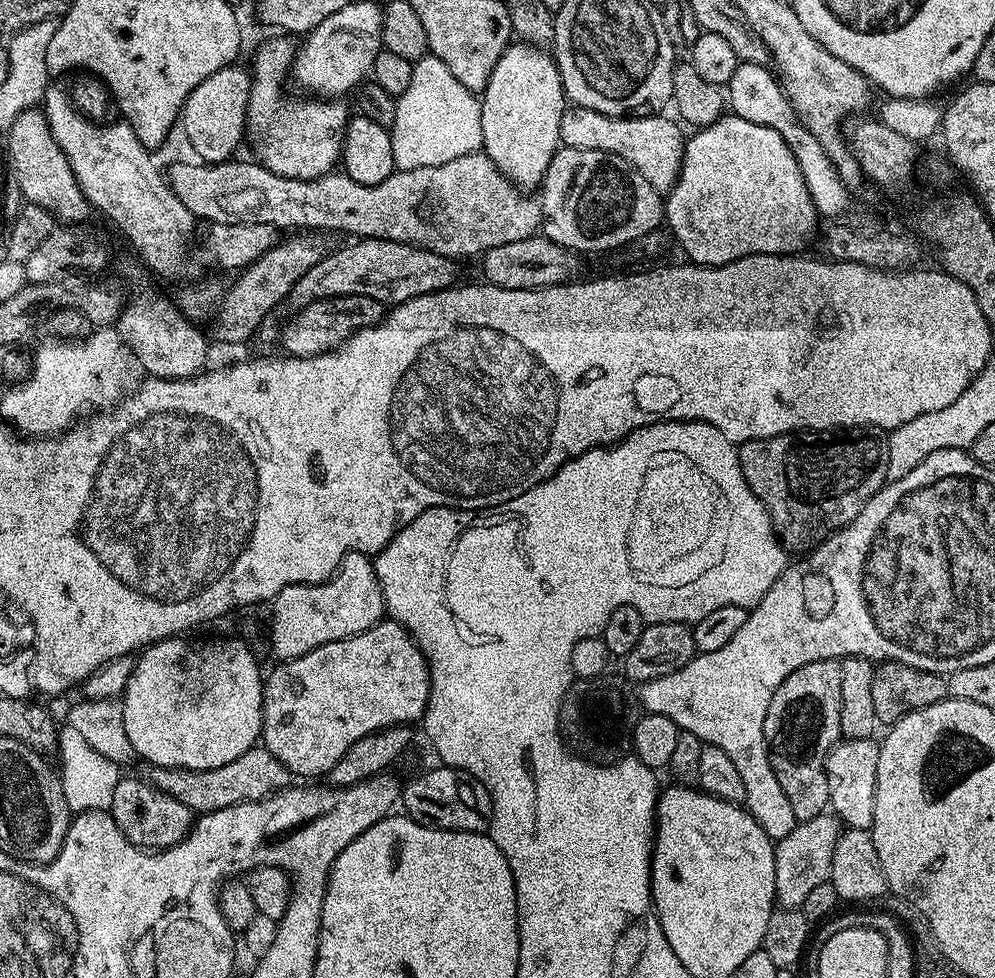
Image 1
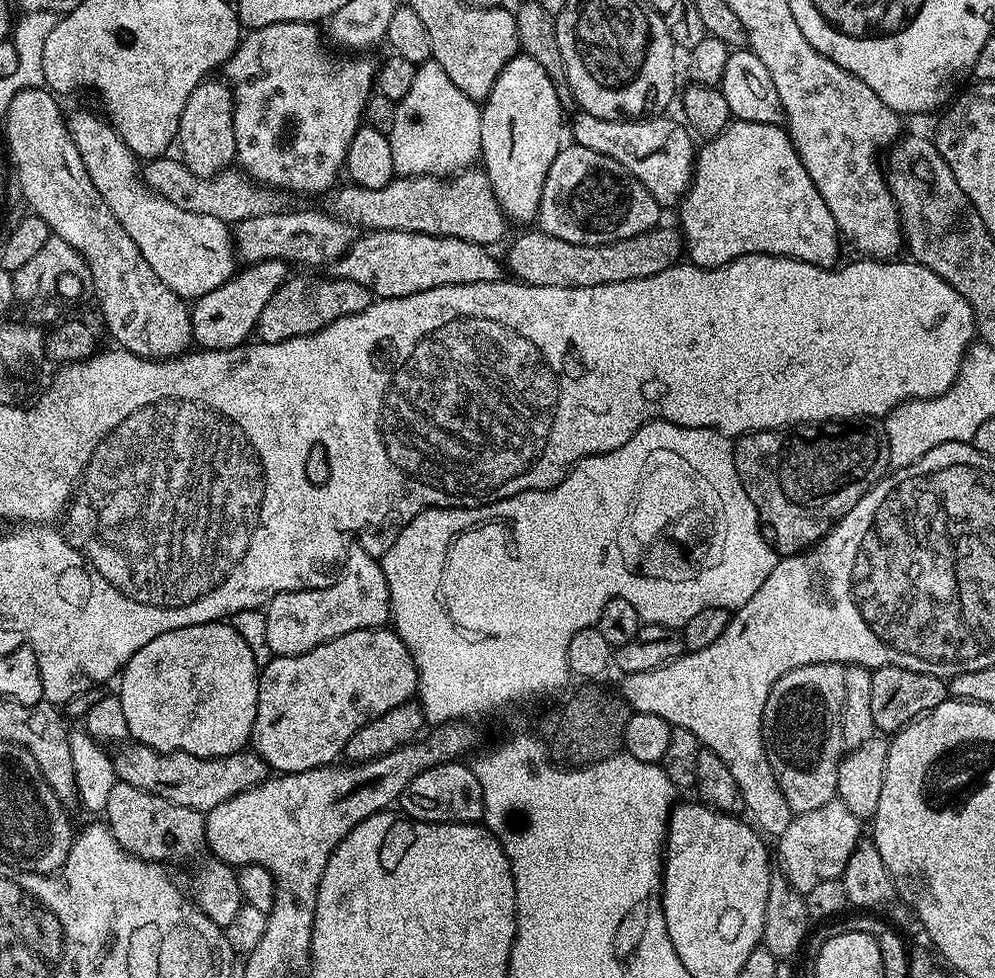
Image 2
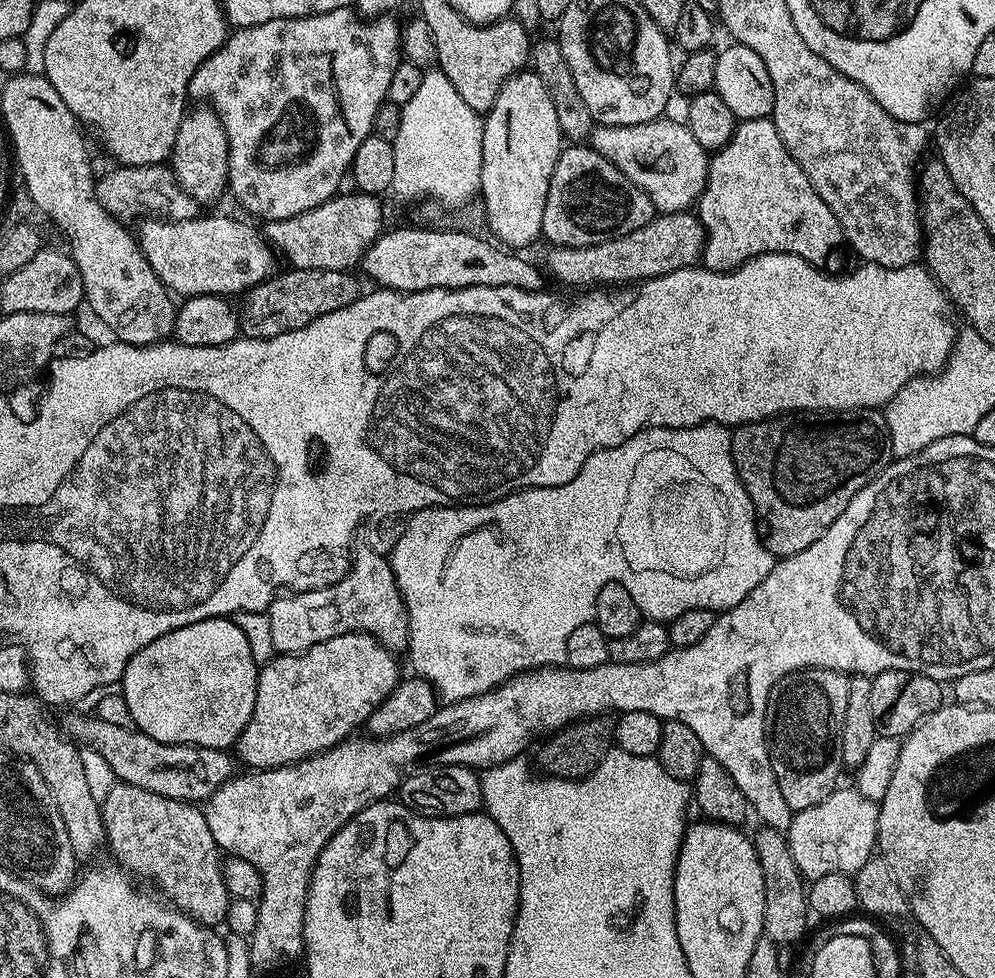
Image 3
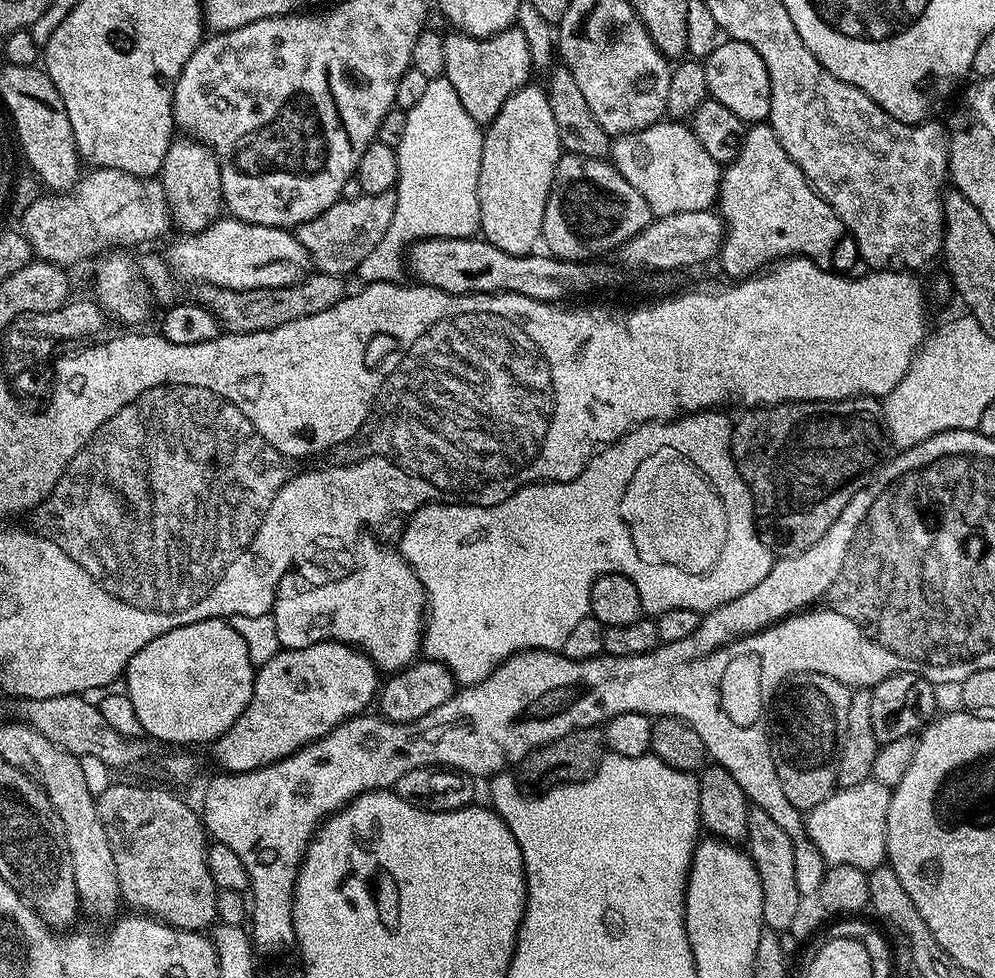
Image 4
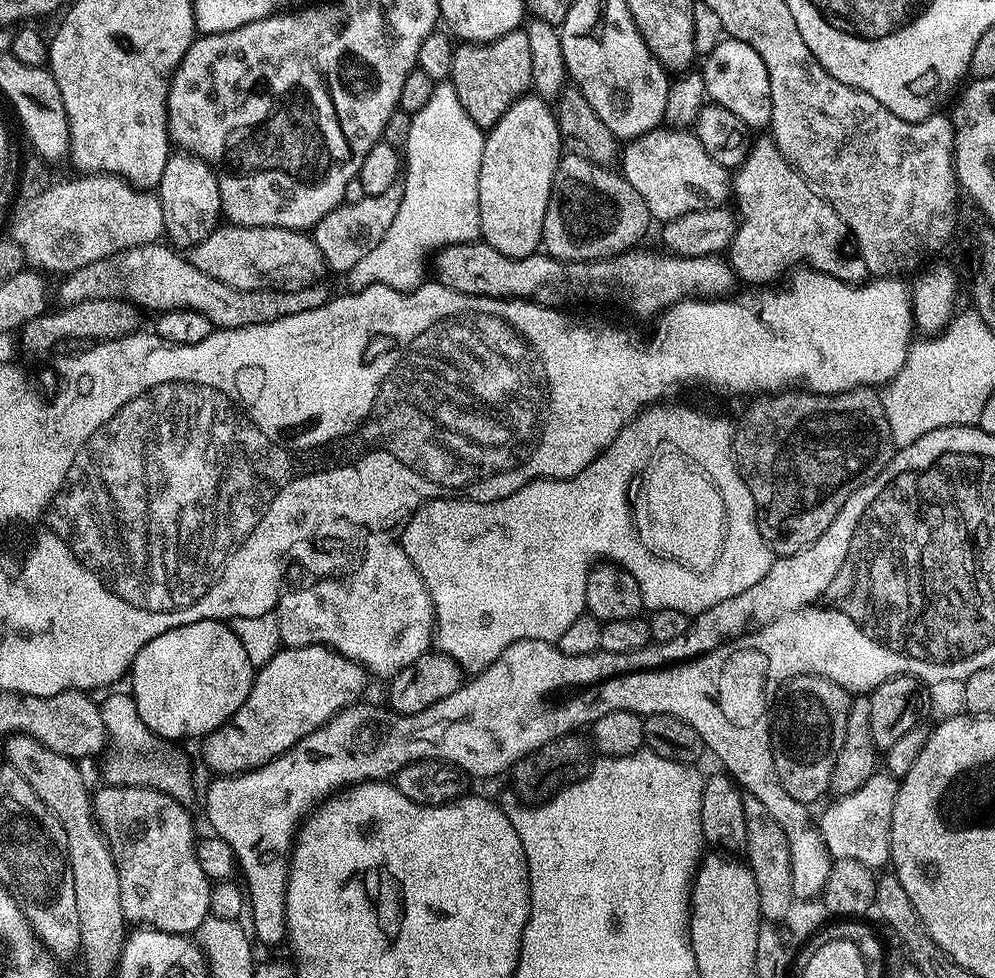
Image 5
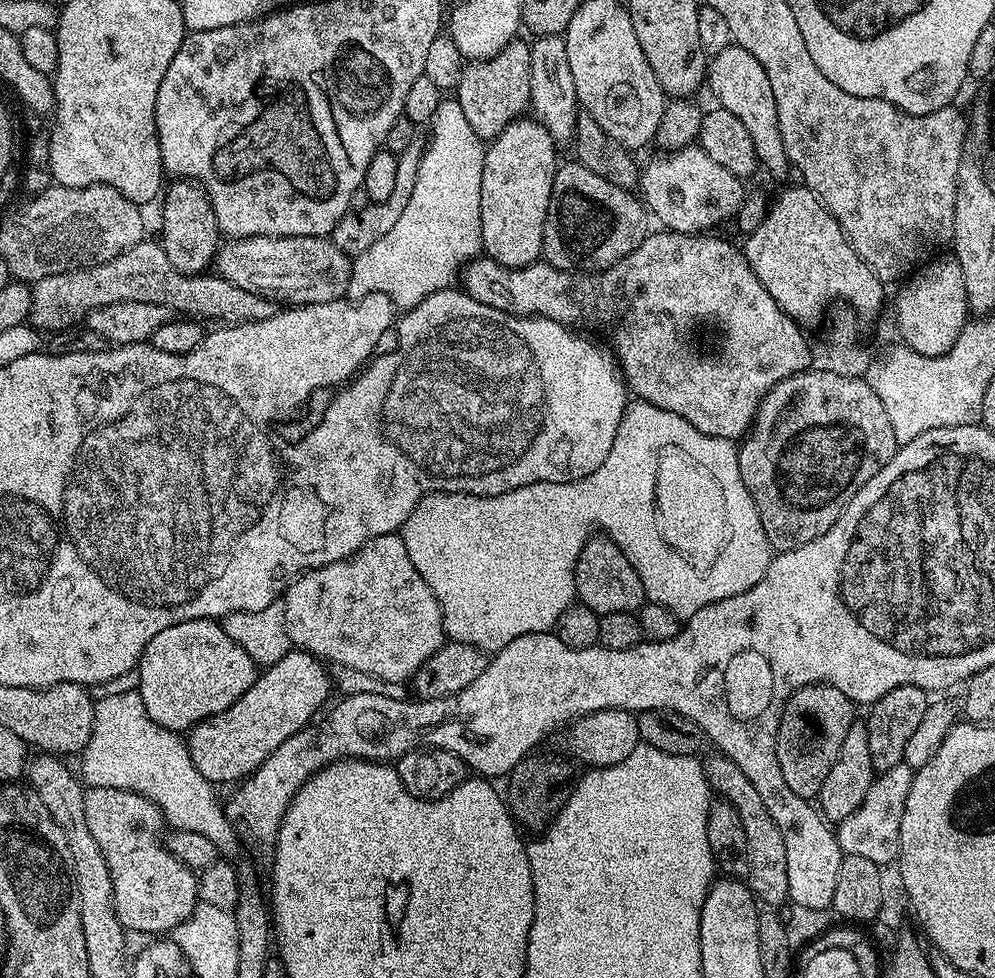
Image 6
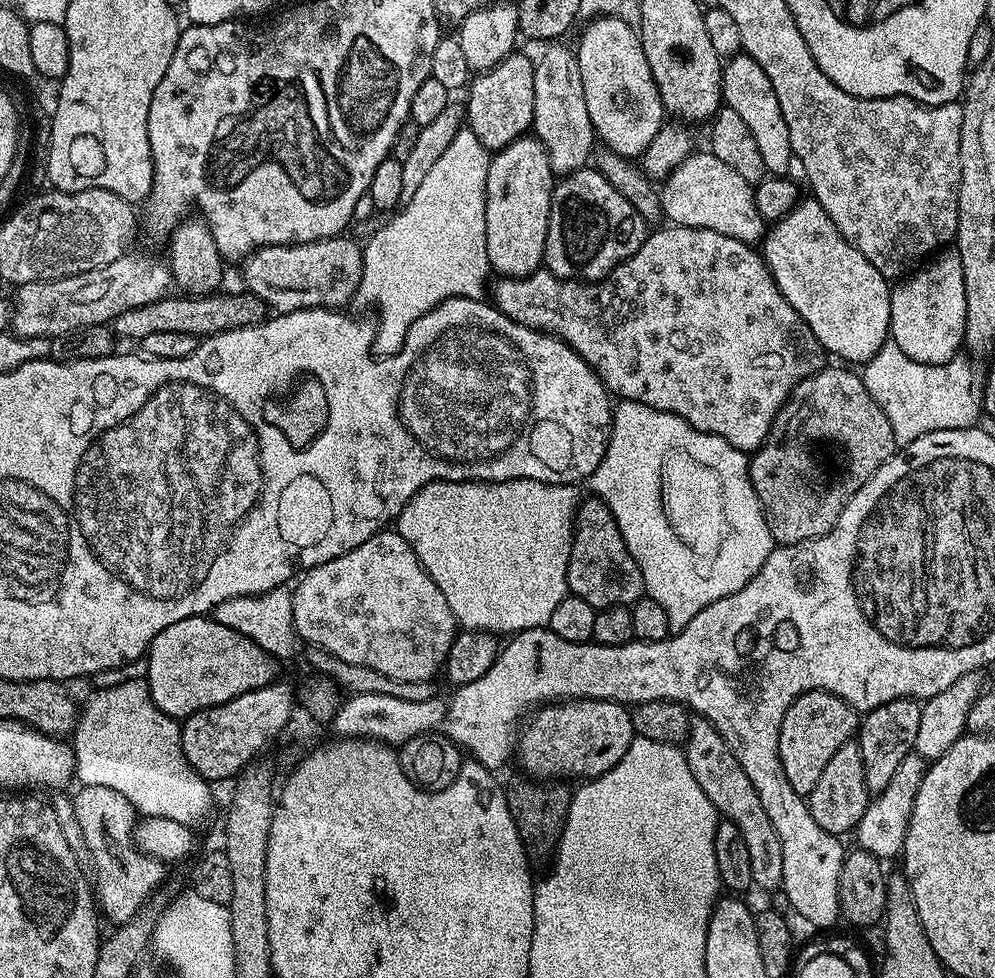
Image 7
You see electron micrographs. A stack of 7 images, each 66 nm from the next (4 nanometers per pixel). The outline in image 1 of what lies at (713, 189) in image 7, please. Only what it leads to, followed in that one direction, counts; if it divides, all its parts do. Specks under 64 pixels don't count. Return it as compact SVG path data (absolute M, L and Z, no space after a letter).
M568 106L565 107L562 114L560 142L565 148L602 150L603 152L614 154L618 158L626 158L626 162L630 162L630 166L634 166L634 170L638 170L638 174L642 174L642 178L646 178L646 182L650 182L650 186L654 186L654 190L658 190L661 194L666 194L676 185L676 179L680 173L682 158L684 157L686 136L685 133L680 133L681 125L675 119L672 119L673 121L667 120L666 117L660 115L664 114L607 116L606 114L598 114L598 110L586 110L585 108Z

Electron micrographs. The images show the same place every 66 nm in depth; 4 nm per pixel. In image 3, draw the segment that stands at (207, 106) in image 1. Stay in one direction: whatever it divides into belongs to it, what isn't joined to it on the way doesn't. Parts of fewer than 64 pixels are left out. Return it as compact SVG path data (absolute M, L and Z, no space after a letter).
M207 106L185 111L170 157L172 173L197 201L212 200L228 186L228 139L218 114Z

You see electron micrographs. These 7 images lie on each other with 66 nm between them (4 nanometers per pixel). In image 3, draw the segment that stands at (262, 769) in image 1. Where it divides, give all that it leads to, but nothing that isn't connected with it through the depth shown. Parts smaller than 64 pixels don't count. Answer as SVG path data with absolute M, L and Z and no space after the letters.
M95 714L69 715L62 720L62 728L68 739L85 749L102 754L113 768L113 774L119 783L142 786L142 790L150 790L150 794L162 794L162 798L207 802L226 781L237 775L238 764L233 753L223 748L159 744L145 732L128 724L106 722Z

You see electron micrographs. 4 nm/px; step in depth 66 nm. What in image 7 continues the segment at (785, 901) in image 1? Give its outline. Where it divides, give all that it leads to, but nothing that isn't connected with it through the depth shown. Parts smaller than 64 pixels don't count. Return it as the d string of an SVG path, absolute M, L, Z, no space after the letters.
M913 754L902 758L894 778L890 778L890 783L869 799L866 810L854 829L855 843L865 852L884 862L888 862L891 856L899 857L903 853L910 814L914 810L914 798L918 794L918 786L925 771L925 761L919 756Z

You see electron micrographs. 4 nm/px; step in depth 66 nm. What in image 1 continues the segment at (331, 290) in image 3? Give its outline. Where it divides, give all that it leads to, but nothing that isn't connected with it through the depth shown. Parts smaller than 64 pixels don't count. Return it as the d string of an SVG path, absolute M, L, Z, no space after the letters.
M329 296L327 300L303 305L297 312L300 313L290 317L284 328L283 351L293 356L317 356L332 351L358 330L377 324L384 319L386 308L380 301L365 296Z

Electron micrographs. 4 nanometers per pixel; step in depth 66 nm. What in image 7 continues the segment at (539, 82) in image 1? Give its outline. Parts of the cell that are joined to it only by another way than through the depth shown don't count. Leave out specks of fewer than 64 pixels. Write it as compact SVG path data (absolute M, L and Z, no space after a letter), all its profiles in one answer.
M525 134L499 149L488 161L486 174L486 254L493 273L500 276L528 276L544 263L544 247L550 222L554 173L543 142Z

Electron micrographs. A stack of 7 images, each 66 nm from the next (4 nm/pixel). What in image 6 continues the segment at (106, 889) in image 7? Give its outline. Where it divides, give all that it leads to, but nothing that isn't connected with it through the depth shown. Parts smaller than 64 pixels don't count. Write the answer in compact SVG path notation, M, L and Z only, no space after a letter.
M88 788L84 793L84 805L86 826L90 826L90 834L94 834L94 842L98 842L98 850L102 850L110 870L114 910L122 927L129 933L168 934L186 922L198 903L198 876L168 849L164 812L152 801L151 795L121 788Z

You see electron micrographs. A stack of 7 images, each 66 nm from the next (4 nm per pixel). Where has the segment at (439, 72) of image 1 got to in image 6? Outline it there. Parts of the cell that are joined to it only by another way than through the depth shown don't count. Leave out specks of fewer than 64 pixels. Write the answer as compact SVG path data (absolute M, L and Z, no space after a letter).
M454 98L441 99L430 131L432 138L420 159L418 182L406 210L370 250L352 260L349 293L381 292L400 310L416 307L431 292L453 287L464 265L481 255L484 247L480 211L485 145L470 130Z

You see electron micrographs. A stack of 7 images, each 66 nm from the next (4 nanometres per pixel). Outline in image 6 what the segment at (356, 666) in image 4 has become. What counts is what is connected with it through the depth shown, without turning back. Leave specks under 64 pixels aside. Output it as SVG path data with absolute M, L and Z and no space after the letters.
M303 650L288 652L276 664L267 665L257 675L254 686L250 686L250 690L246 690L246 694L242 694L238 702L222 710L222 714L214 714L195 724L187 733L186 743L194 766L198 766L198 774L202 774L202 778L206 778L209 784L219 786L232 783L235 785L251 776L253 772L257 772L262 762L266 762L266 758L270 758L270 754L274 754L274 750L278 750L278 746L282 746L286 738L309 727L313 723L312 715L324 703L325 705L329 703L328 691L331 690L332 684L328 681L328 672L324 668L327 668L325 661L310 652Z

